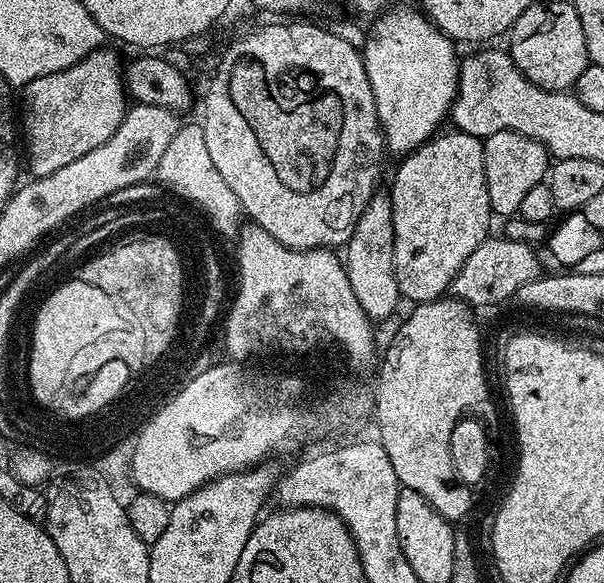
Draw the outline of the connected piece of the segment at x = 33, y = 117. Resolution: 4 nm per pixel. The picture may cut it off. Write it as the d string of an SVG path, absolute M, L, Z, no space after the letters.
M109 47L95 49L78 63L60 72L39 76L23 88L24 113L20 123L22 137L26 139L26 167L33 178L52 175L61 167L74 163L82 155L108 142L121 123L128 110L128 96L124 87L122 61Z

